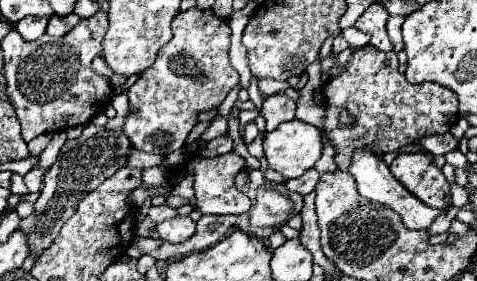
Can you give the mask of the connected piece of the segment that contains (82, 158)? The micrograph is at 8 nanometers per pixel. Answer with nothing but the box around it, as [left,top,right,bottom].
[18,93,132,259]

